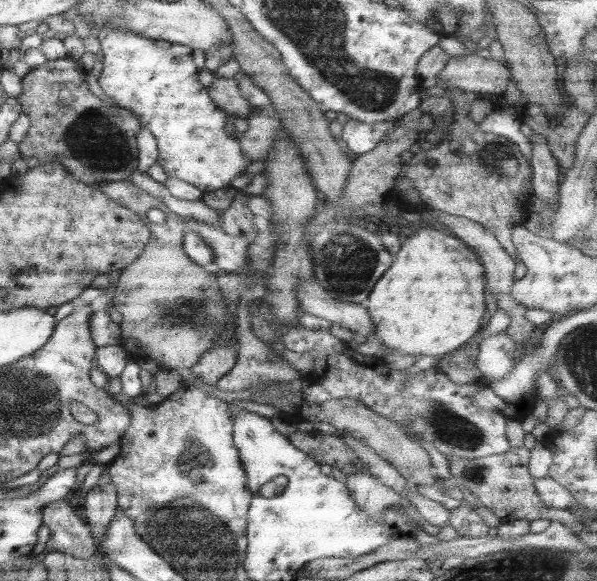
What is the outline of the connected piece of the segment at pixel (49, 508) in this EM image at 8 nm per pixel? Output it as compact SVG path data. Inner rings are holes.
M65 498L44 506L42 525L49 528L50 534L45 550L38 555L40 559L49 550L57 550L74 559L91 559L98 552L90 527L73 512Z

